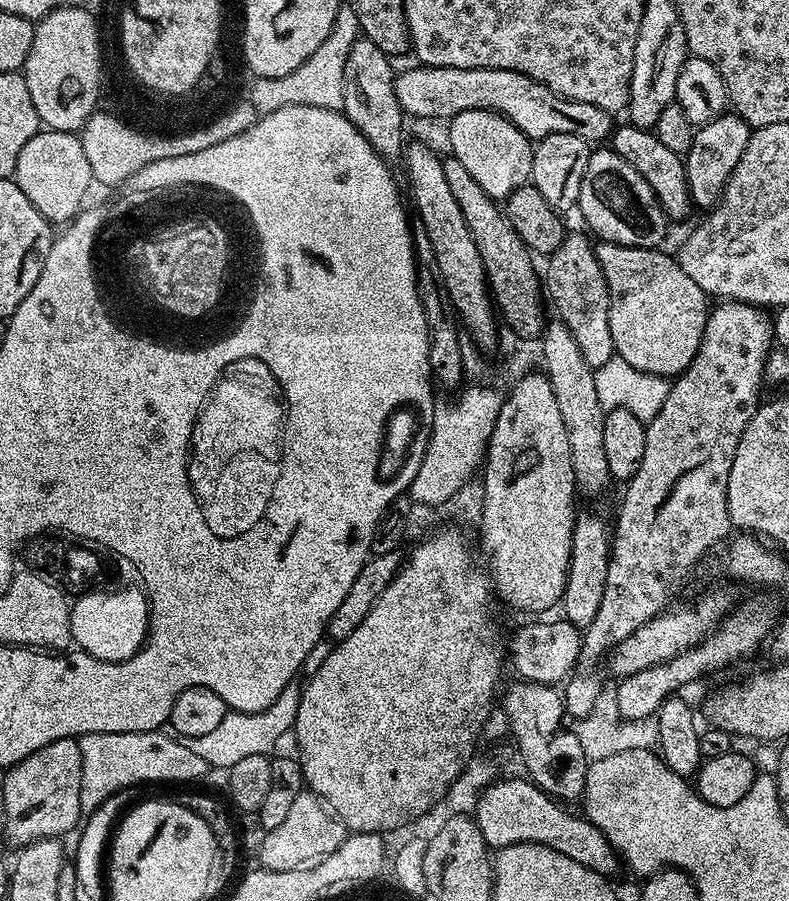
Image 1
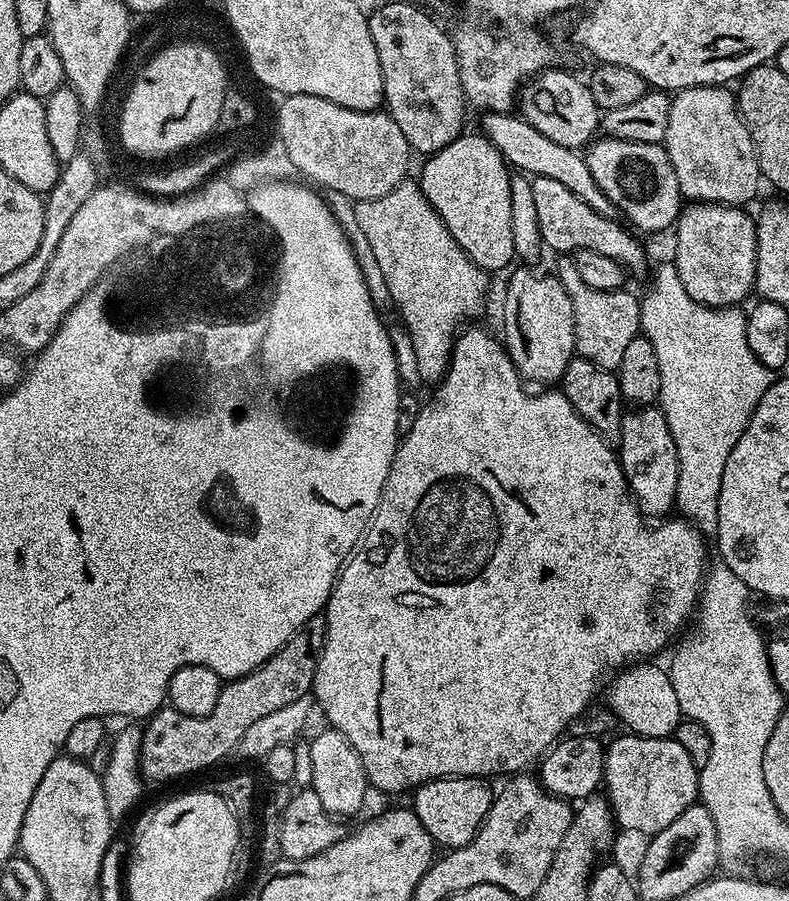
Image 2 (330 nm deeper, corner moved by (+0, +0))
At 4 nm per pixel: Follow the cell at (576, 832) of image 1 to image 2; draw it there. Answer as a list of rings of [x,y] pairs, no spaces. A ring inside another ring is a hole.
[[[448,776],[445,780],[430,780],[415,789],[416,817],[426,826],[430,838],[444,850],[466,846],[478,834],[494,799],[493,789],[488,789],[483,779],[475,776]]]

